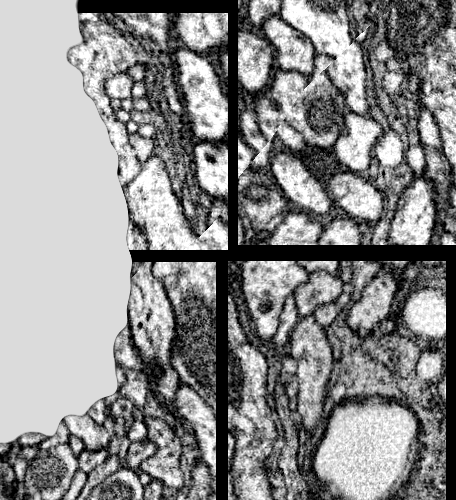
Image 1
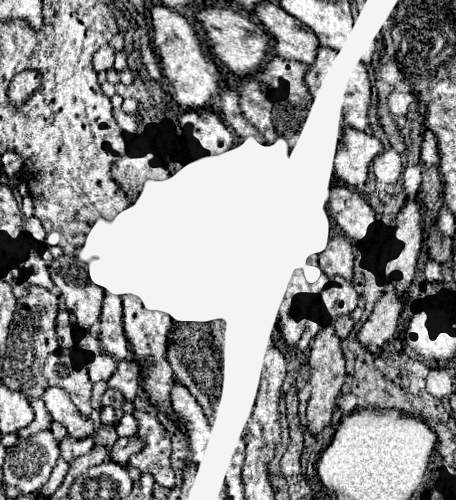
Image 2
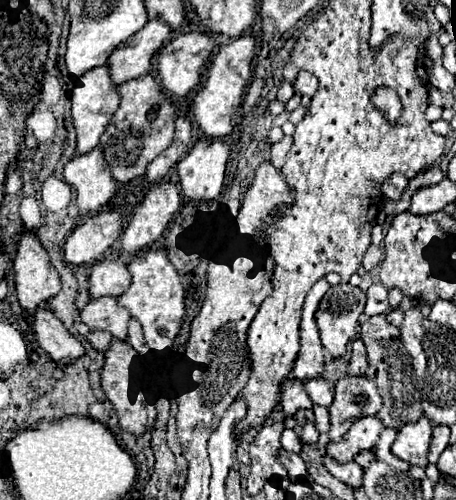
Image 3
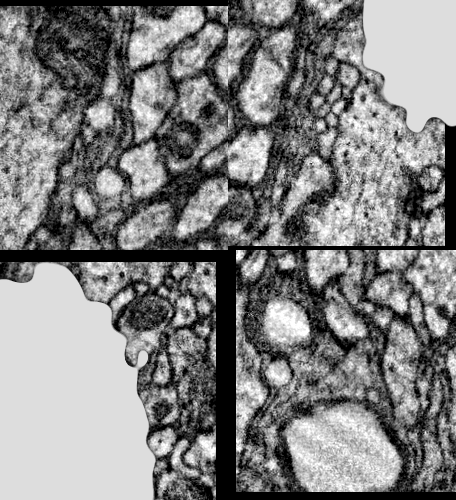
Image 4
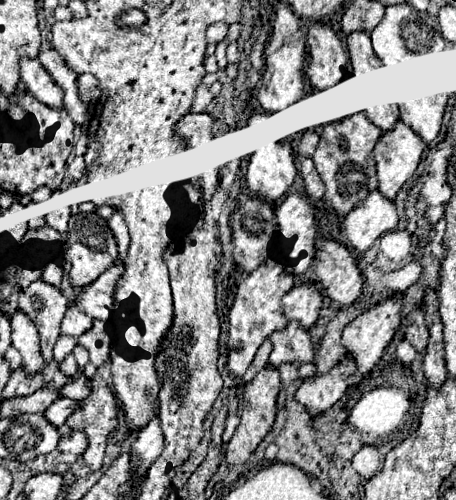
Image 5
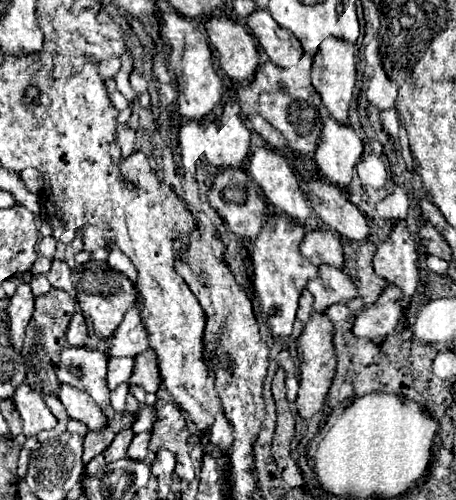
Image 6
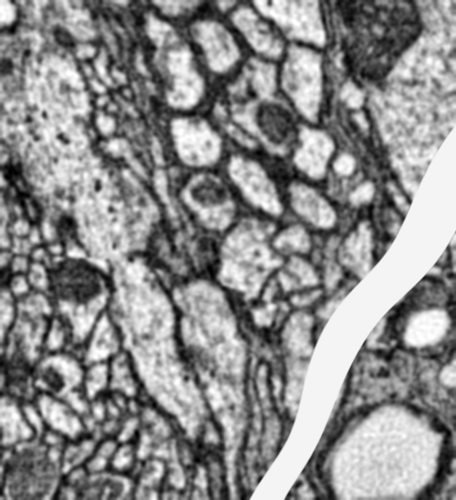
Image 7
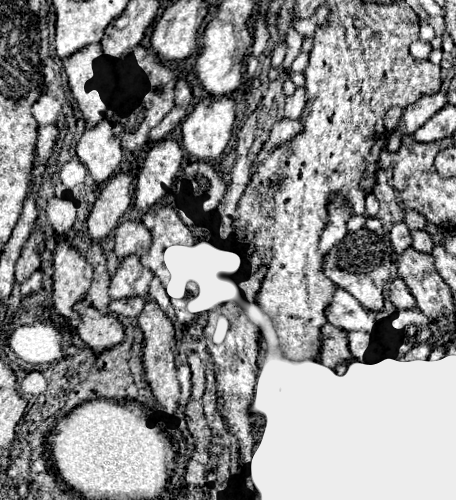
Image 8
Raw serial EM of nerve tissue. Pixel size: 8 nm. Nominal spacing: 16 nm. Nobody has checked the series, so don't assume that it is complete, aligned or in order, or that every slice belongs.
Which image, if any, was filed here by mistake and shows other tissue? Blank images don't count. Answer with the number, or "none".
none

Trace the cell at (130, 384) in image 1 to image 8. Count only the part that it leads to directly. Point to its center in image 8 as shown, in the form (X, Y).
(334, 347)

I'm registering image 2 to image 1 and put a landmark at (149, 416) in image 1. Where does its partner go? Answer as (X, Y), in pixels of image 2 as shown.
(140, 411)

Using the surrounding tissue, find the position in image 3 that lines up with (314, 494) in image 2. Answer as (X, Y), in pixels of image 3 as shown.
(139, 494)

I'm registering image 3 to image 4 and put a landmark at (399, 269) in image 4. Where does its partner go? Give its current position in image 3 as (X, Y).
(115, 294)

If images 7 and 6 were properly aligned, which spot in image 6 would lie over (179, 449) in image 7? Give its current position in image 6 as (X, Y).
(188, 442)

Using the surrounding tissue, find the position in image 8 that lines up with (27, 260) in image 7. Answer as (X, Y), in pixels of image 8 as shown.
(406, 219)

